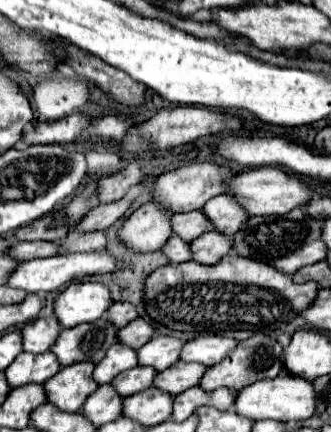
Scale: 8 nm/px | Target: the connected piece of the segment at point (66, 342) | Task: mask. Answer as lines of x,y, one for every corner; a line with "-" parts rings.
103,315
93,323
81,323
73,329
63,329
57,341
51,345
51,351
57,355
61,367
79,361
97,363
97,359
101,359
101,355
105,355
113,343
117,343
115,327

